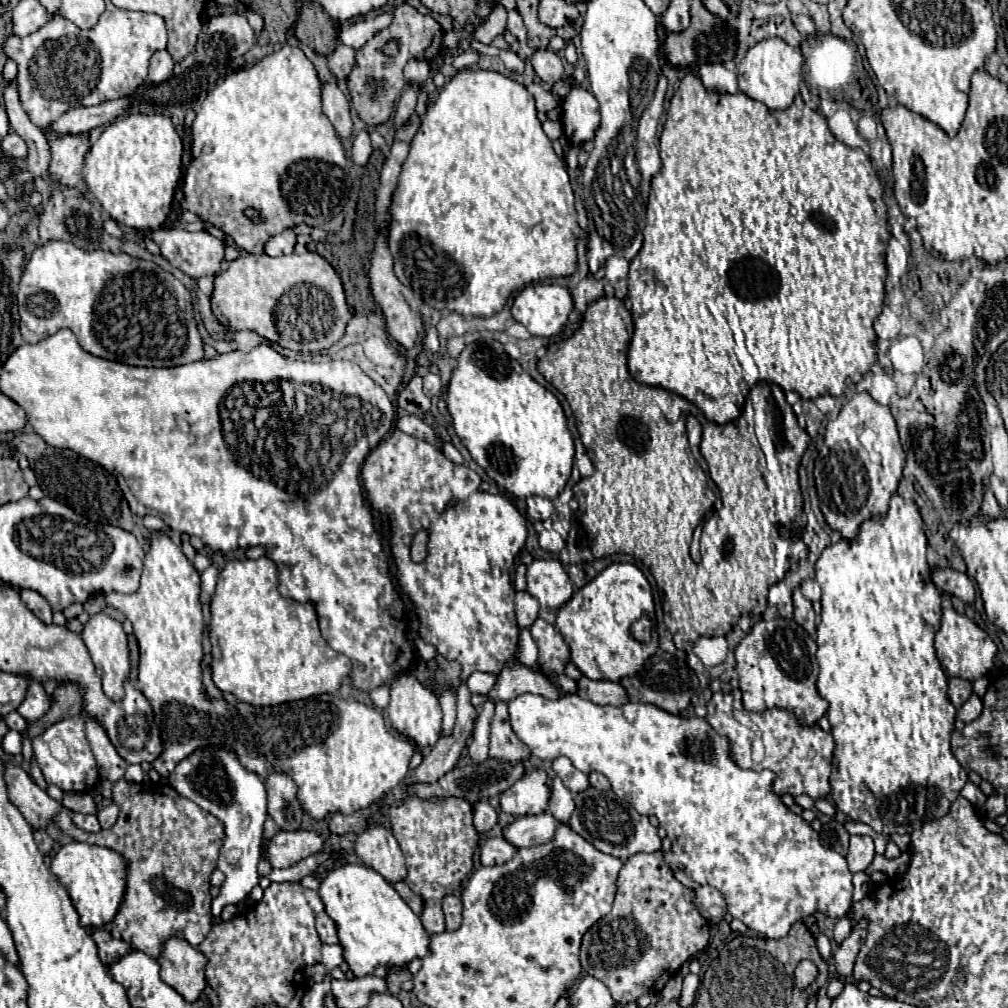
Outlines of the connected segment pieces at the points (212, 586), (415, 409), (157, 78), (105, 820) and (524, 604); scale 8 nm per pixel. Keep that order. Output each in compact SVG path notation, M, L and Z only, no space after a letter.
M210 566L200 574L200 578L202 578L202 596L200 596L200 600L210 602L214 590L216 590L216 582L218 582L218 570L214 566Z
M414 376L410 384L400 392L398 406L414 416L424 416L430 410L430 398L422 392L422 376Z
M158 50L150 60L150 72L148 72L146 82L152 86L166 82L172 76L172 68L174 68L172 56L166 50Z
M110 804L110 806L102 808L102 810L98 812L100 826L102 826L102 828L110 828L110 826L114 826L116 820L118 820L118 812L120 812L120 810L118 810L116 804Z
M522 590L522 592L516 592L514 604L516 604L516 620L518 620L518 626L520 628L530 628L532 622L540 614L538 600L534 596L530 596L526 590Z

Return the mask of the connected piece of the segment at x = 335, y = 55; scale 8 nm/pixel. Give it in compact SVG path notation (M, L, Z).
M338 46L336 52L332 52L328 56L328 68L330 72L338 78L338 80L346 80L352 66L354 66L354 56L356 56L356 50L354 48L348 48L348 46Z

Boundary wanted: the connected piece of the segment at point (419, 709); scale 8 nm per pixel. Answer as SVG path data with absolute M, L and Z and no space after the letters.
M404 674L404 676L400 676L400 680L396 680L396 684L392 686L392 692L390 692L390 704L388 704L386 712L390 718L390 726L398 734L412 740L420 752L428 752L430 748L434 748L434 744L442 736L442 710L440 710L438 698L430 690L426 690L414 678L414 674Z

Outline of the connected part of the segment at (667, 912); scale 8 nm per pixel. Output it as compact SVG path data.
M662 852L652 854L636 854L628 858L618 872L616 878L616 898L610 914L600 918L582 938L580 948L580 964L582 970L600 982L604 982L612 994L612 998L626 1006L642 994L660 992L664 984L678 972L678 968L696 952L700 952L710 940L708 922L696 912L692 904L692 890L682 886L672 870L664 862Z

